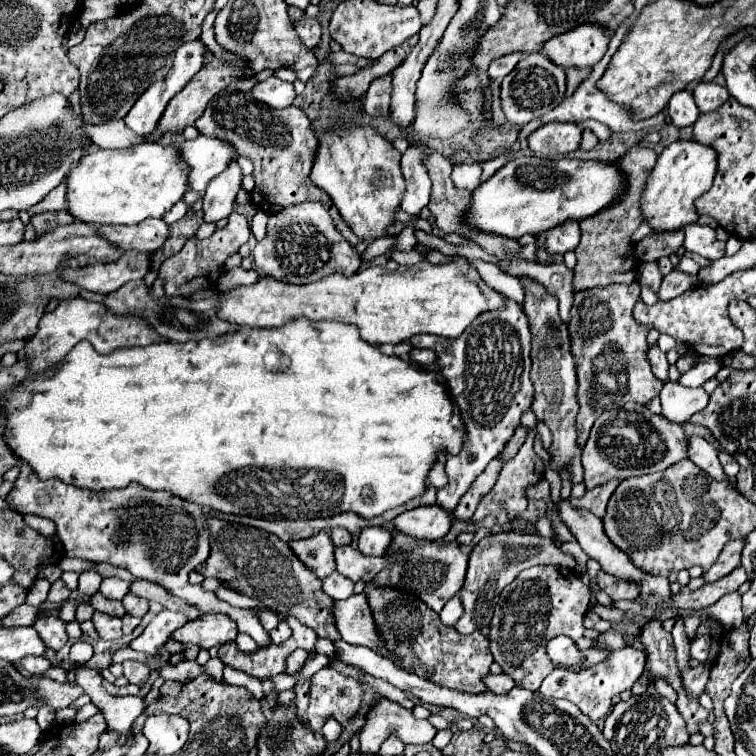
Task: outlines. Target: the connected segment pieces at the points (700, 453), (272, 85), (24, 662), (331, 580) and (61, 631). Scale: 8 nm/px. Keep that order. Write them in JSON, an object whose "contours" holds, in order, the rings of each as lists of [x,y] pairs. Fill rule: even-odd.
{"contours":[[[[690,437],[690,447],[688,447],[690,461],[696,463],[704,473],[714,477],[716,481],[728,481],[730,485],[736,483],[736,477],[726,477],[722,471],[722,465],[718,461],[718,451],[702,437]]],[[[276,75],[268,77],[262,83],[256,83],[252,87],[250,95],[256,101],[266,103],[268,107],[274,107],[274,109],[286,109],[286,107],[290,107],[292,101],[294,101],[294,97],[296,97],[292,83],[286,83],[286,81],[278,79]]],[[[22,657],[22,659],[20,659],[20,665],[22,665],[26,671],[30,671],[30,673],[34,673],[34,675],[40,675],[40,673],[44,673],[44,671],[50,667],[50,661],[46,661],[44,657]]],[[[334,571],[324,579],[324,593],[330,595],[334,601],[348,599],[350,595],[354,595],[354,583],[340,575],[338,571]]],[[[40,617],[34,623],[34,629],[38,631],[38,637],[44,641],[48,649],[60,651],[68,643],[68,633],[64,623],[58,617]]]]}

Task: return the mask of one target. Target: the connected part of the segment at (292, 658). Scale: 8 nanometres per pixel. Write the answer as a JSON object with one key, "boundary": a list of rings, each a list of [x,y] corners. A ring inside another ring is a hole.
{"boundary":[[[296,649],[296,651],[292,651],[290,655],[288,655],[288,669],[286,669],[286,673],[296,673],[302,665],[304,665],[304,659],[306,659],[306,651],[304,649]]]}

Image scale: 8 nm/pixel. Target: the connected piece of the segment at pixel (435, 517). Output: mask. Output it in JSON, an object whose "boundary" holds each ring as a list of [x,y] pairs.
{"boundary":[[[422,505],[398,515],[392,521],[392,527],[418,539],[436,541],[446,537],[452,527],[452,517],[450,513],[444,513],[440,505]]]}

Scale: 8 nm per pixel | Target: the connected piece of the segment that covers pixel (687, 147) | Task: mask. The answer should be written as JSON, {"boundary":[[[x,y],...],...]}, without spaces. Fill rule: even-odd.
{"boundary":[[[674,141],[658,157],[646,189],[642,193],[642,219],[652,227],[652,231],[678,231],[690,223],[698,221],[694,201],[712,187],[716,175],[716,151],[694,143],[694,141]]]}

